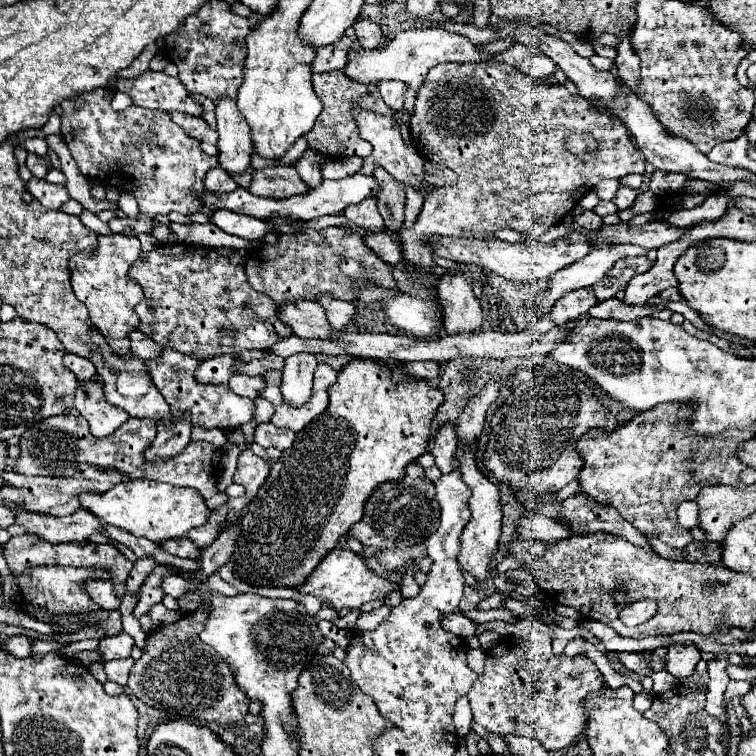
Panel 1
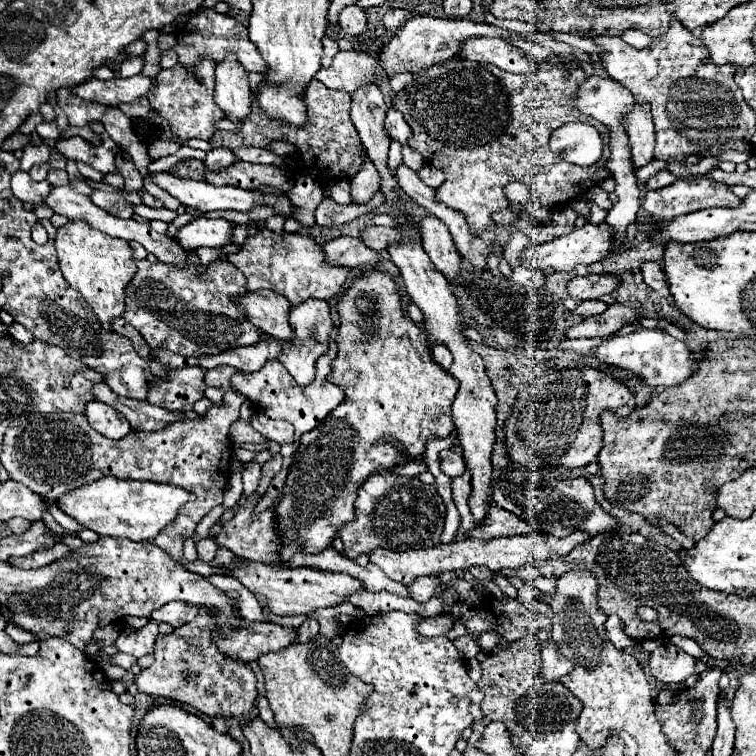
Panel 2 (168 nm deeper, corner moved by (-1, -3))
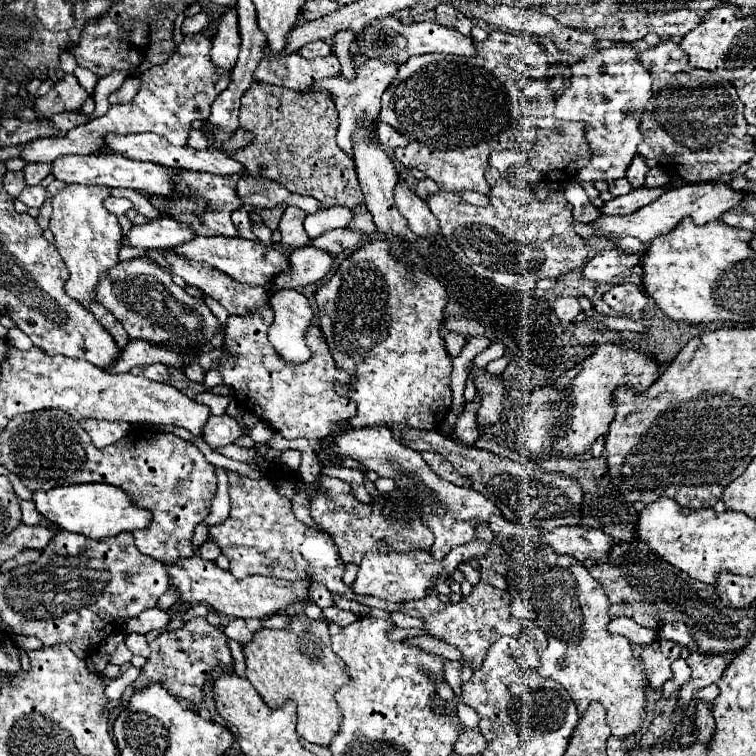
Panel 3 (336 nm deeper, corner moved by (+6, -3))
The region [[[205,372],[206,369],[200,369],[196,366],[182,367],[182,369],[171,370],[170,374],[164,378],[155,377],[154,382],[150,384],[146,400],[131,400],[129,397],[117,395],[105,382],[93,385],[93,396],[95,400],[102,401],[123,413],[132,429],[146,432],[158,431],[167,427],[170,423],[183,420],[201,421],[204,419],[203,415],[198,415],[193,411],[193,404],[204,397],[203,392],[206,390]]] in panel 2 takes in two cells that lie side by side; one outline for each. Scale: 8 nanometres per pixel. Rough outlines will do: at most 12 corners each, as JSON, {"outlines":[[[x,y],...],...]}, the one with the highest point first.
{"outlines":[[[206,369],[154,378],[146,400],[173,412],[204,397]],[[105,382],[95,400],[123,413],[131,428],[158,431],[170,423],[201,421],[193,410],[173,412],[147,400],[117,395]]]}

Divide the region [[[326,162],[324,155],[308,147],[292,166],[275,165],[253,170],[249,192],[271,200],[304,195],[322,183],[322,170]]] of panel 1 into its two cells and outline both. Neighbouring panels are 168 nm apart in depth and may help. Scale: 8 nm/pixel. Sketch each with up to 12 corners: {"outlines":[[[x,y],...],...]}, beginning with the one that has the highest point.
{"outlines":[[[307,148],[293,165],[307,187],[322,183],[327,158]],[[293,165],[253,170],[249,192],[271,200],[310,190]]]}

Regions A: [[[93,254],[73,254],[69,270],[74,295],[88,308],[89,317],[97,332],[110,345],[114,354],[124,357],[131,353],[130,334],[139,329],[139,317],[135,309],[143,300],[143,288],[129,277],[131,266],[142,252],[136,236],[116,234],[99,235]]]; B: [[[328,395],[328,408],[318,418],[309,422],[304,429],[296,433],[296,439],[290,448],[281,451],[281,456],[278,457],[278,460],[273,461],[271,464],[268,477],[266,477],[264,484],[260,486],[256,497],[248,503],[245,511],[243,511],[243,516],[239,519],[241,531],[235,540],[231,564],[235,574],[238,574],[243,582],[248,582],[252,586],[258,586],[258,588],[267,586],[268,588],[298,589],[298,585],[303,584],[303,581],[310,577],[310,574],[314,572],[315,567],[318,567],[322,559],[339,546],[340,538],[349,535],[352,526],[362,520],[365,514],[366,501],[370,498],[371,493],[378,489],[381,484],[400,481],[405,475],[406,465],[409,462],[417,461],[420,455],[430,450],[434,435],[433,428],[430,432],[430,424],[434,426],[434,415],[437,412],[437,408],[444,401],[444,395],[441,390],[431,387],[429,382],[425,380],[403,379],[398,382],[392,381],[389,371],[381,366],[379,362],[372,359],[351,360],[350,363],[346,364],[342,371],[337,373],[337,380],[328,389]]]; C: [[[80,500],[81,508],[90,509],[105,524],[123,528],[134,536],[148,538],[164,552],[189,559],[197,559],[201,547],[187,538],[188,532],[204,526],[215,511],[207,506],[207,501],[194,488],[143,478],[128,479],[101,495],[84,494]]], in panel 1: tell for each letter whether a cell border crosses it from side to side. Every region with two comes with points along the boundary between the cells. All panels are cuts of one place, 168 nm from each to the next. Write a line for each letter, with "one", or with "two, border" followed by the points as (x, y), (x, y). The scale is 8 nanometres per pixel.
A: one
B: one
C: two, border (186, 537), (164, 539), (157, 543)

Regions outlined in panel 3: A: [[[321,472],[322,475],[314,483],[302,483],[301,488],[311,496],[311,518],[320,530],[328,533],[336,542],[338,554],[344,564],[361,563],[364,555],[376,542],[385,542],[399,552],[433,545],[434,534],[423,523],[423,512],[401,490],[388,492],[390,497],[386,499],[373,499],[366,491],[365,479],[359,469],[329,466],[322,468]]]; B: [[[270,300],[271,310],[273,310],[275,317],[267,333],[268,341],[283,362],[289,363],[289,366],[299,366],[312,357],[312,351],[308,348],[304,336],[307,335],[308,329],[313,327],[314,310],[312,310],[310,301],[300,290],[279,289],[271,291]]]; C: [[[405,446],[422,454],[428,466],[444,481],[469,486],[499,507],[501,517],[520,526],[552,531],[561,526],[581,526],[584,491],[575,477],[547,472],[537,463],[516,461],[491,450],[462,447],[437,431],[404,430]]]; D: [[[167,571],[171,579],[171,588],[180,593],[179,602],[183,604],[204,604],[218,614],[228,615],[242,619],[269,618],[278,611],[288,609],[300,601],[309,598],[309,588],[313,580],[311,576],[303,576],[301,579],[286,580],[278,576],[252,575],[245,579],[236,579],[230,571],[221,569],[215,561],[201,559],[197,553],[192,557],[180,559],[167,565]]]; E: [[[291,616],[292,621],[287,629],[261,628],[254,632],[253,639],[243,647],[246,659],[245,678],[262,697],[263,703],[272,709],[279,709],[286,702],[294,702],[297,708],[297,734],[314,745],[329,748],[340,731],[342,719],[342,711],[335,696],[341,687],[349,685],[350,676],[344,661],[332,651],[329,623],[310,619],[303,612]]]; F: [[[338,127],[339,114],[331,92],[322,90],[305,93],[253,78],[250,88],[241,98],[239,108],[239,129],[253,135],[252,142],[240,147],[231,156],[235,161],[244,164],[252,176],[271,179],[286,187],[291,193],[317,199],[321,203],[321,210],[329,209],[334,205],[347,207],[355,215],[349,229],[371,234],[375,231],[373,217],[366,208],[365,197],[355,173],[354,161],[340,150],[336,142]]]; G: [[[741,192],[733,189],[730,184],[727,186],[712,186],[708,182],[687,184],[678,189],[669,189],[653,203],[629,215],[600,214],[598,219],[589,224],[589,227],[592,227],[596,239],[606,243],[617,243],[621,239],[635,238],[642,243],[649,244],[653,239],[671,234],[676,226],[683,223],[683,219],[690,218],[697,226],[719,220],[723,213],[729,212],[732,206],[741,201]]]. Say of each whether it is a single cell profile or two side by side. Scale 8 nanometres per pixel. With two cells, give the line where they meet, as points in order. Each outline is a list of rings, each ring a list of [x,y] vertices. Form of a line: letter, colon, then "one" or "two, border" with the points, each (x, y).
A: two, border (322, 475), (329, 475), (343, 480), (361, 502), (369, 503), (373, 500)
B: one
C: two, border (421, 453), (427, 450), (441, 454), (469, 480), (469, 485)
D: one
E: one
F: one
G: one

